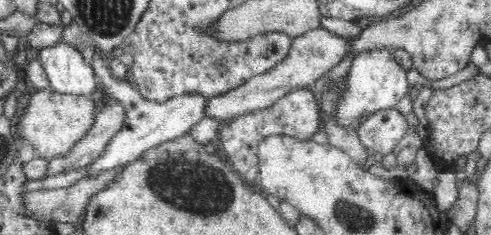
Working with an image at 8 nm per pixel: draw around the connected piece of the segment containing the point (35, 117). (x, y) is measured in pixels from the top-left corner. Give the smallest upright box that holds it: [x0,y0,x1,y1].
[18,88,97,160]

